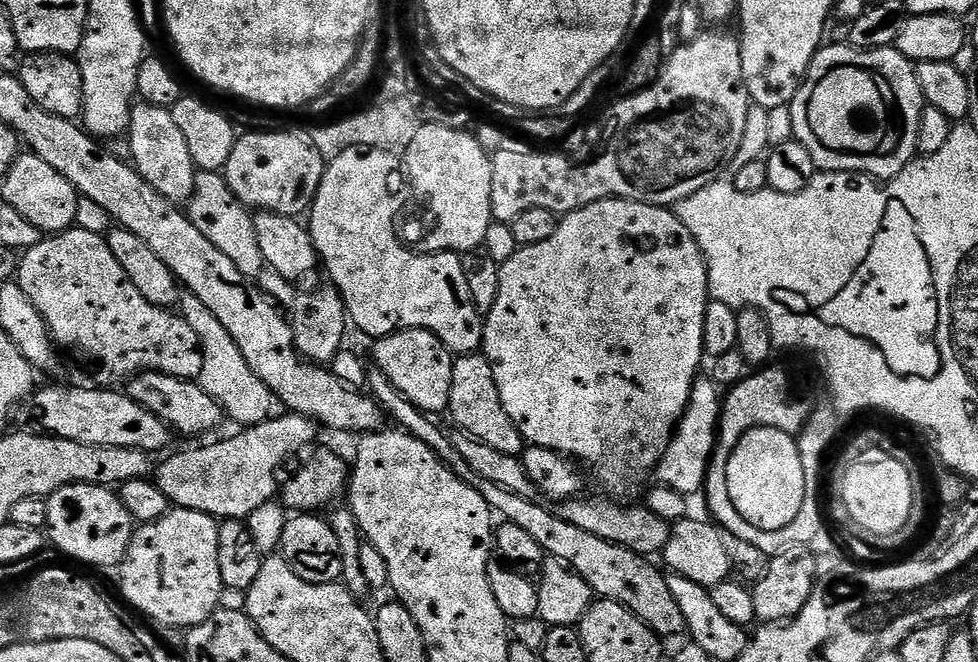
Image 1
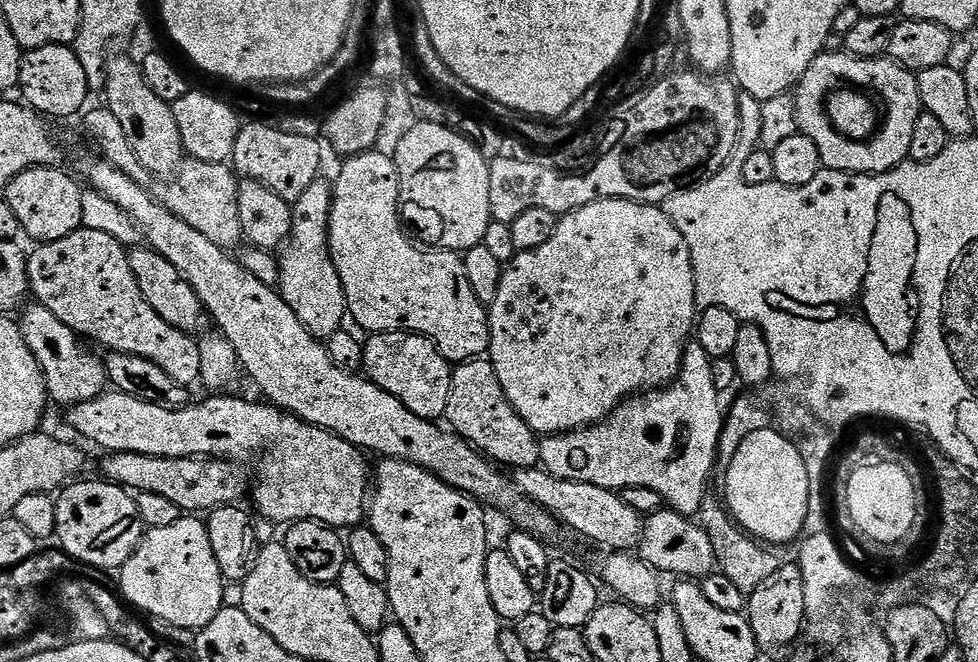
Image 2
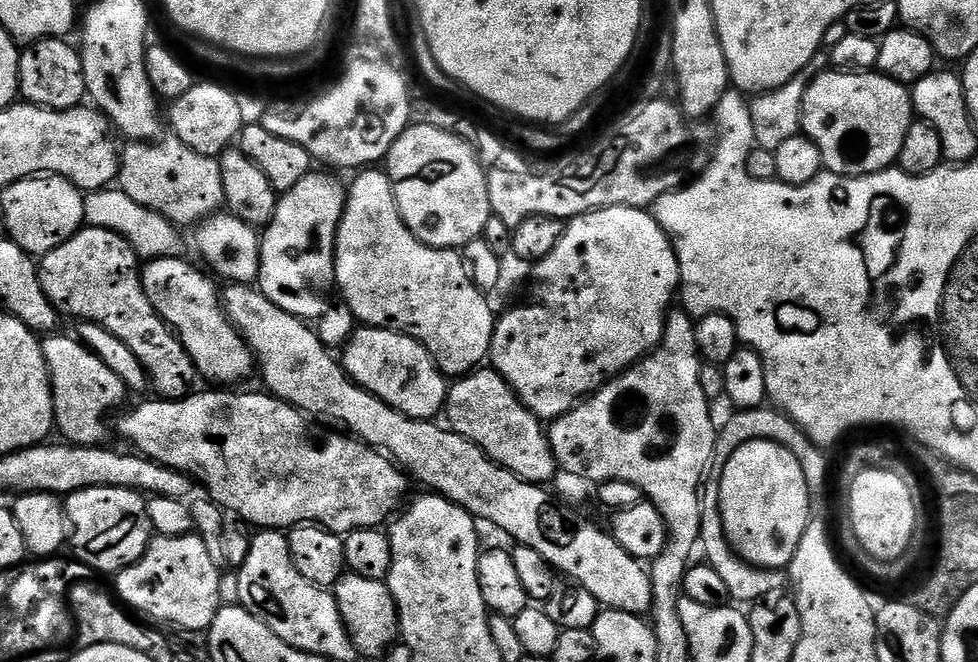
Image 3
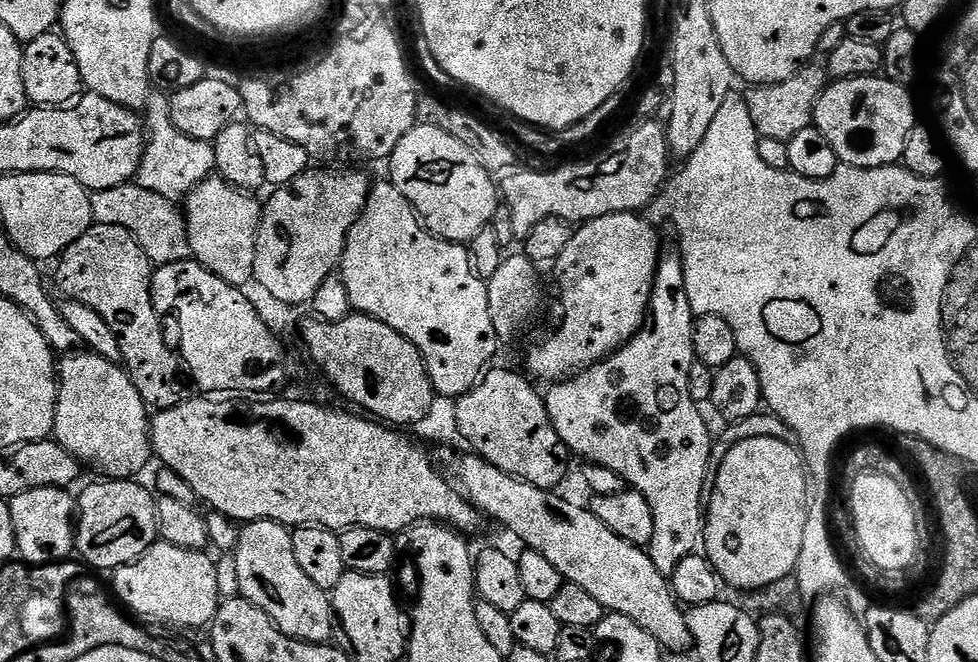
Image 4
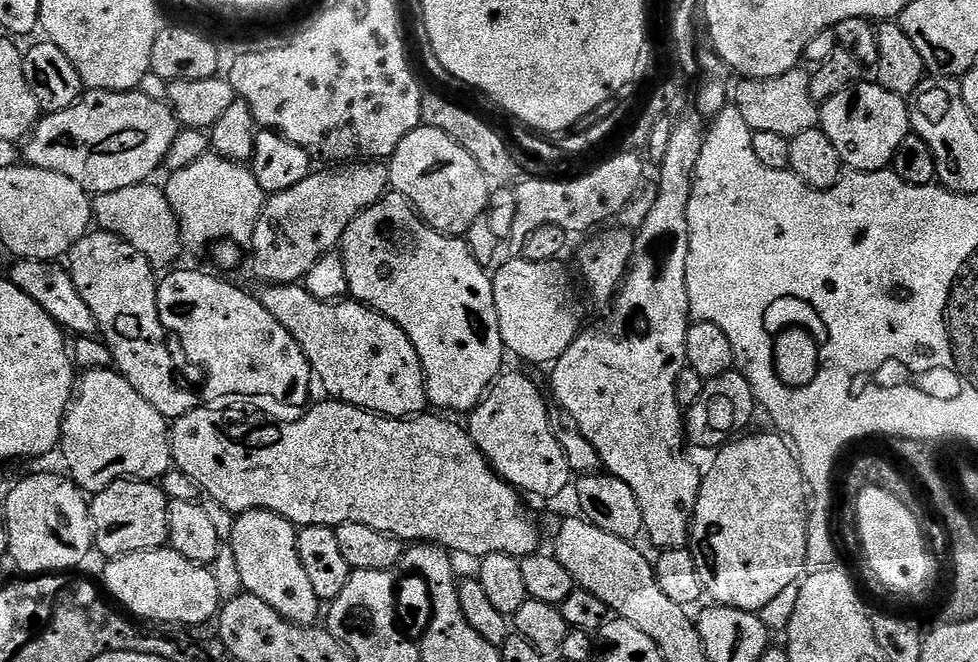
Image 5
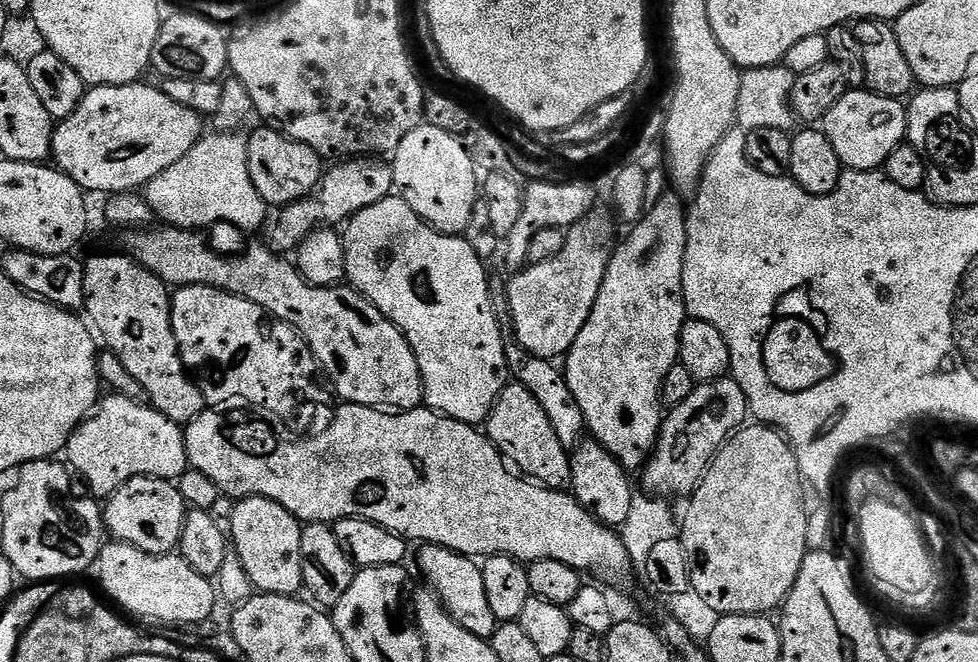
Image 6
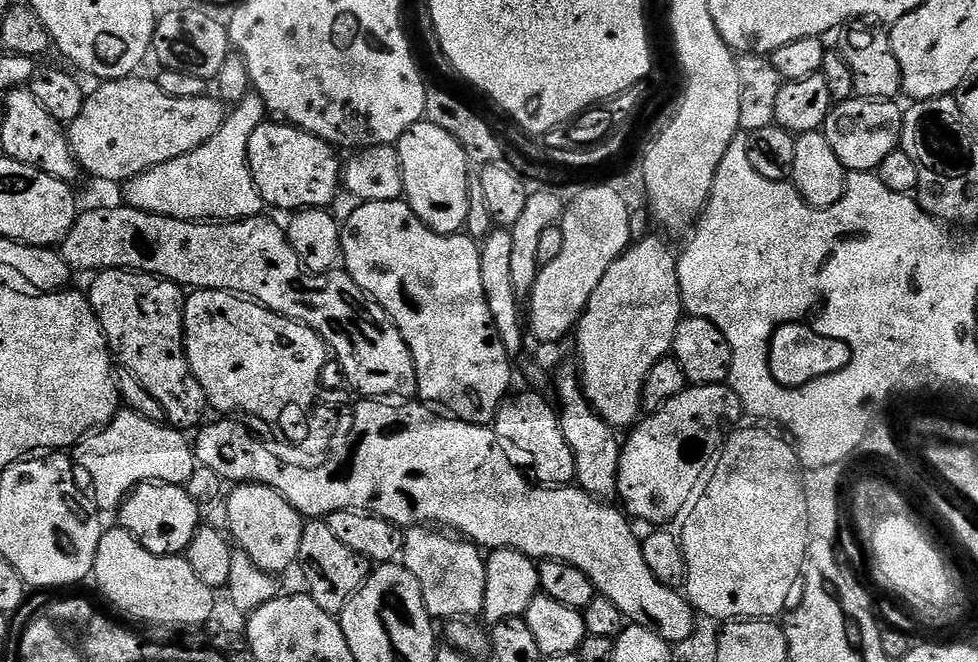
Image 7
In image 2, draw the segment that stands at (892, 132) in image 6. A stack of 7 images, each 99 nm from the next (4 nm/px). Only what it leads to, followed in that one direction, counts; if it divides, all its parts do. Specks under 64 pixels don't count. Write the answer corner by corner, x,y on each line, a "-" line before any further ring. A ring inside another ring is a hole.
825,50
816,56
800,83
796,85
794,99
799,131
808,136
810,142
814,142
814,146
818,146
821,165
833,172
879,174
905,163
908,160
910,138
914,135
914,122
918,122
922,111
916,78
917,73
906,70
902,65
895,64
893,60
879,56
862,58
852,56
843,50
837,50
837,52
-
864,64
866,64
866,90
862,92
870,92
868,88
872,88
872,68
874,68
874,88
878,88
888,78
884,86
890,102
890,118
886,126
892,128
900,124
900,148
892,148
890,142
894,140
886,132
882,132
870,144
852,142
854,132
850,132
850,120
852,120
850,116
854,108
854,92
860,94
860,90
856,88
864,86

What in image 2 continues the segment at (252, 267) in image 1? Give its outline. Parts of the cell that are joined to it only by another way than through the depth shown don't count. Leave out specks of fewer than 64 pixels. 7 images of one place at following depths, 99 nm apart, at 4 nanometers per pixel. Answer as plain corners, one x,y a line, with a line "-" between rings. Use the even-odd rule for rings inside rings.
189,159
180,165
178,171
167,181
164,193
158,196
173,214
182,218
186,226
205,234
212,242
225,250
234,250
243,239
241,222
238,221
238,184
235,171
222,163
208,163

